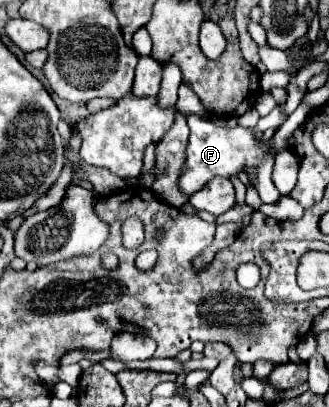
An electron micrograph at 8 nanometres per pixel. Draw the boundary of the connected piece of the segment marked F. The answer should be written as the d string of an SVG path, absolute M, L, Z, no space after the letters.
M186 115L186 119L188 119L188 127L190 127L190 143L188 143L188 149L186 149L186 163L184 163L180 179L178 179L178 187L186 197L200 191L214 177L238 175L242 165L246 165L248 179L254 179L254 187L260 193L262 201L268 203L268 205L278 203L280 193L272 185L274 155L266 155L268 141L258 147L258 139L252 135L252 129L246 129L246 127L226 129L226 127L220 127L212 121L206 121L206 119L198 117L198 115Z

